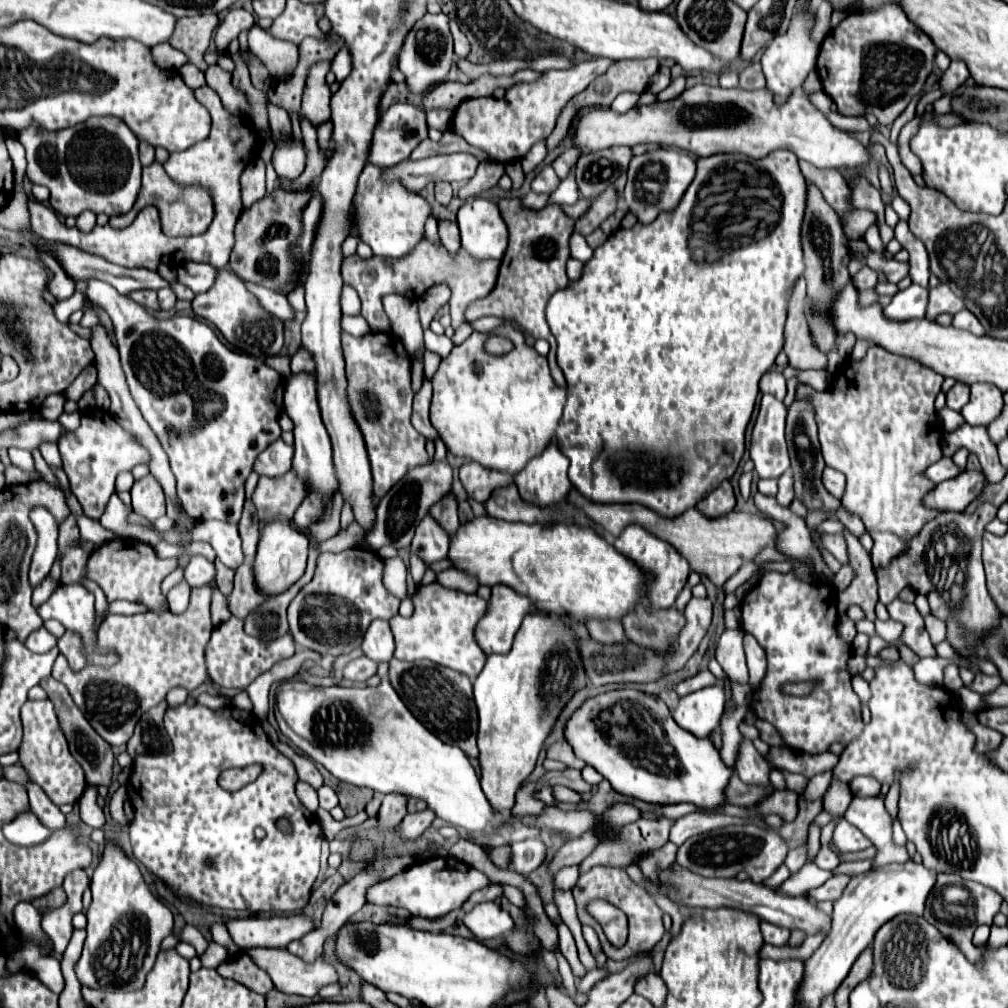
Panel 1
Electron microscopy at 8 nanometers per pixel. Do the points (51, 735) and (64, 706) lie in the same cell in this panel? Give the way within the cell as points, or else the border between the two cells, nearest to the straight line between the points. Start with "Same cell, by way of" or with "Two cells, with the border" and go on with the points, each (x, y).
Two cells, with the border (46, 699), (49, 699), (55, 707), (59, 726), (67, 739), (70, 753), (83, 767), (88, 785)

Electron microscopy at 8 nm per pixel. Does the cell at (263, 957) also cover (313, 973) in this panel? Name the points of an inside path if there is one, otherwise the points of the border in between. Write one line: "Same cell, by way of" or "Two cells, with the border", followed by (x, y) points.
Same cell, by way of (289, 971)

